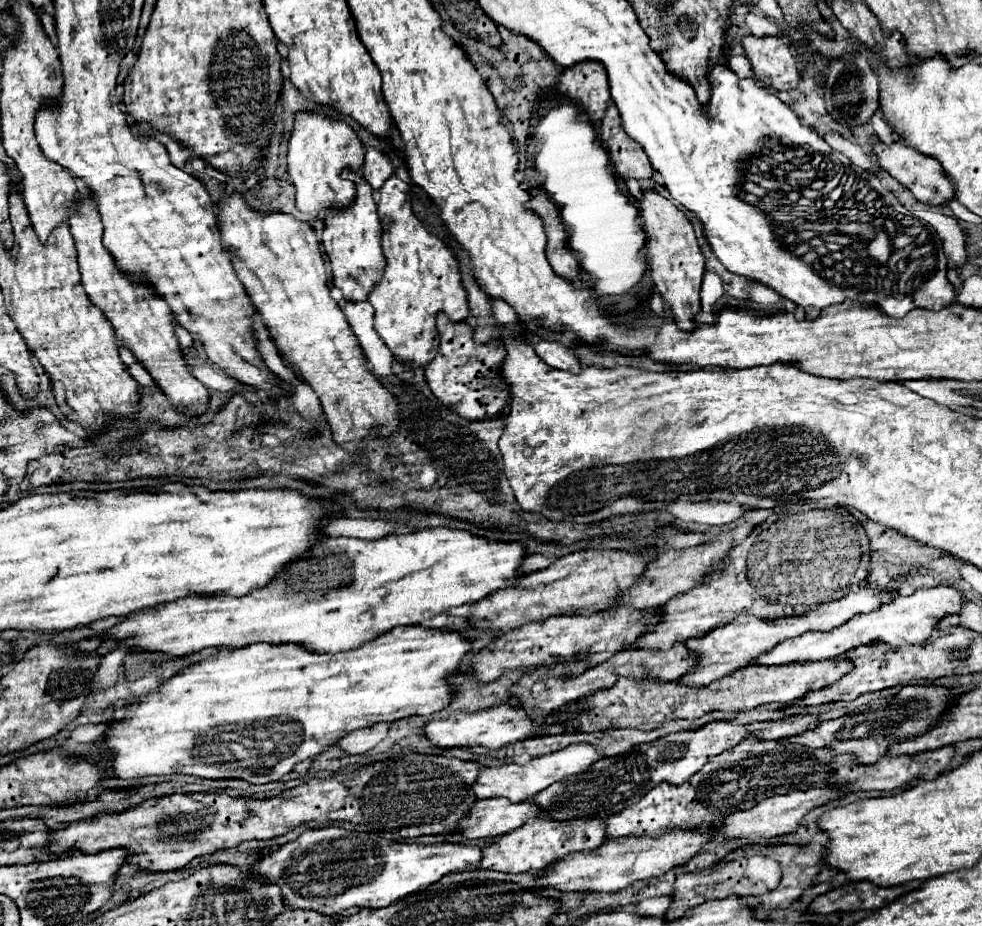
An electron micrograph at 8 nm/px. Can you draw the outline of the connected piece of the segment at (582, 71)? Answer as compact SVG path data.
M580 61L564 69L560 75L558 89L562 95L580 101L592 121L604 117L604 111L610 101L610 87L606 69L600 61Z

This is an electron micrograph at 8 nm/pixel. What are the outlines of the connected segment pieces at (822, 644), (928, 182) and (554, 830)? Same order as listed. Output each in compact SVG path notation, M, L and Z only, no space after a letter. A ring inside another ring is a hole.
M938 585L930 589L916 589L910 597L898 595L892 603L872 611L872 613L860 613L854 615L850 621L844 625L832 629L832 631L808 631L804 635L798 635L794 639L786 639L780 643L780 647L774 647L768 651L768 655L762 655L758 659L760 665L784 665L792 661L822 661L822 659L832 659L840 653L846 653L858 645L868 645L874 641L886 641L892 647L900 645L912 645L912 643L926 643L940 623L942 615L950 615L954 611L960 611L964 605L962 593L952 587L952 585Z
M872 137L872 153L878 159L878 165L888 171L894 179L898 179L904 187L908 187L912 191L912 195L922 201L922 203L932 203L932 205L944 205L946 201L950 201L952 195L952 183L948 181L948 177L944 175L940 163L936 163L936 159L928 157L928 155L920 155L916 149L906 147L902 141L894 141L892 145L886 145L884 141Z
M600 817L592 819L572 819L572 821L552 821L552 819L528 819L516 831L502 835L484 849L484 859L478 869L494 869L504 873L524 873L524 871L544 871L556 861L566 859L576 851L594 851L606 841L606 823Z

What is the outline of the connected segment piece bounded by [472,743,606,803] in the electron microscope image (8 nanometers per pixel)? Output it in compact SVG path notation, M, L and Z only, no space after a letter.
M576 743L576 745L568 745L560 751L542 755L542 757L534 757L530 759L526 765L518 765L518 763L506 763L500 767L488 767L482 769L476 783L474 783L474 793L478 799L490 799L490 797L508 797L510 801L518 803L518 801L526 801L532 799L536 793L540 793L544 787L564 781L572 775L582 775L586 771L590 771L590 767L604 759L606 755L602 755L594 745L590 743Z

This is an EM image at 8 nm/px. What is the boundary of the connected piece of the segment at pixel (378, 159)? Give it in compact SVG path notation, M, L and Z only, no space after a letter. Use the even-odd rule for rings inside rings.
M370 147L366 149L366 159L364 159L364 165L362 165L362 177L370 183L372 189L380 189L380 185L392 175L392 161L390 157L376 149L376 147Z

